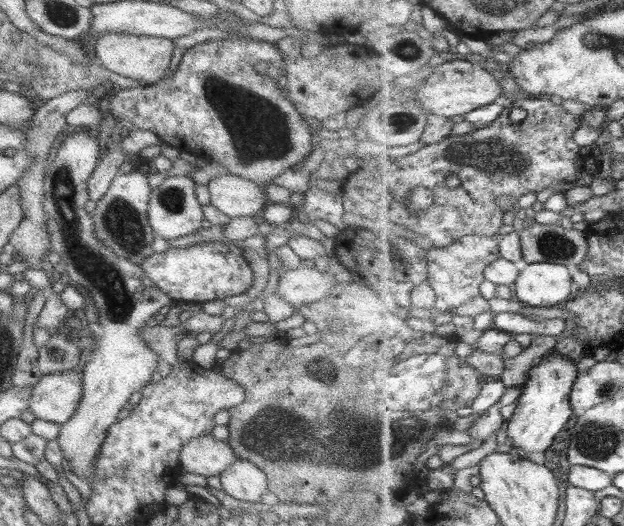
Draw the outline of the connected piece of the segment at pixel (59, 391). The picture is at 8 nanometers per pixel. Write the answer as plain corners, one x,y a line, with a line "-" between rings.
66,370
43,375
30,389
27,405
35,419
61,426
74,415
80,397
80,377

